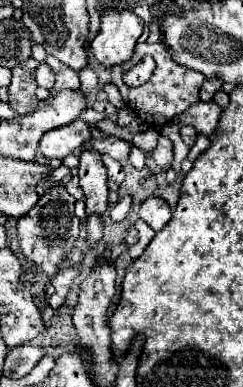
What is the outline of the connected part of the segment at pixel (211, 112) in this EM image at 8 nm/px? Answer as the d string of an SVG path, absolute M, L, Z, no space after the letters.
M198 102L196 106L190 106L184 114L178 116L180 124L192 124L198 134L212 136L214 128L218 126L218 118L222 114L222 108L216 102Z

